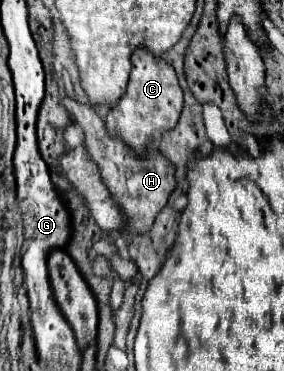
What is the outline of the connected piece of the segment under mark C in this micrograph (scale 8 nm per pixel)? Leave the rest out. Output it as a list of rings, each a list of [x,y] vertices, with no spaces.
[[[145,46],[135,48],[135,52],[131,54],[131,62],[133,70],[127,90],[121,100],[111,106],[105,122],[109,132],[121,136],[133,150],[137,150],[137,154],[143,154],[147,150],[147,142],[153,142],[157,134],[163,134],[177,124],[183,108],[183,92],[179,88],[173,66],[167,64],[163,58],[153,56]]]

